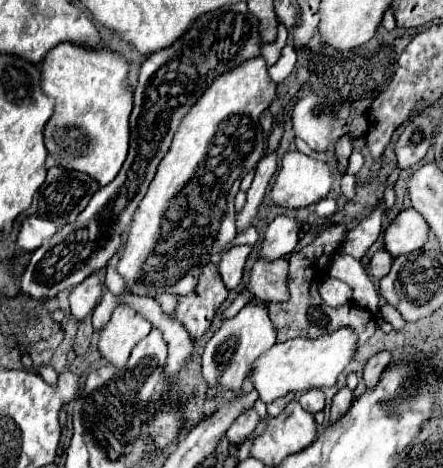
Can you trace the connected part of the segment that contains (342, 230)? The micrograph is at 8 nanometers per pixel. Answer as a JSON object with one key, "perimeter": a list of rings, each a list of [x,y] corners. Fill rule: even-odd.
{"perimeter":[[[346,223],[332,225],[332,227],[324,229],[310,245],[302,247],[300,251],[294,251],[288,257],[286,285],[288,285],[288,291],[290,291],[290,299],[286,303],[264,301],[264,307],[268,309],[268,315],[270,315],[272,323],[276,325],[278,343],[288,341],[288,339],[296,339],[296,337],[310,337],[312,339],[312,337],[324,335],[324,333],[340,329],[340,327],[352,327],[360,337],[358,345],[362,345],[374,333],[376,321],[374,321],[374,315],[370,311],[360,309],[356,303],[346,303],[342,307],[326,307],[326,303],[322,303],[322,297],[320,297],[320,291],[318,291],[318,287],[320,287],[318,279],[326,277],[332,255],[340,251],[340,245],[342,245],[344,237],[348,235],[348,231],[350,231],[350,227]]]}

